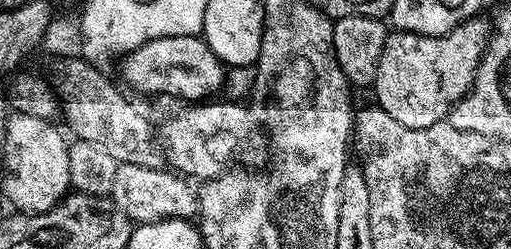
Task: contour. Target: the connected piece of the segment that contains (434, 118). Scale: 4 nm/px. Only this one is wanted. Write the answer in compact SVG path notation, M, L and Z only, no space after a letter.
M476 16L447 34L388 33L373 83L374 101L405 128L429 128L444 121L475 82L492 29L488 19Z

